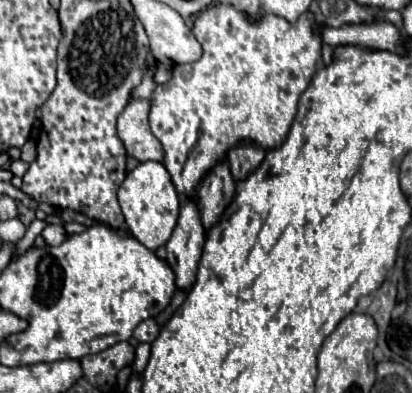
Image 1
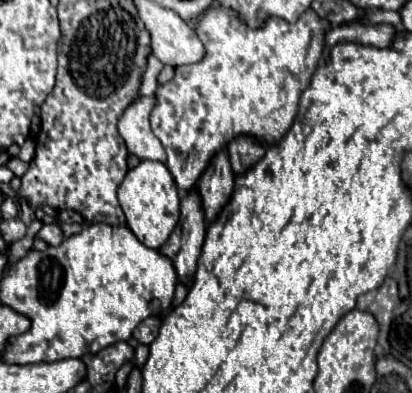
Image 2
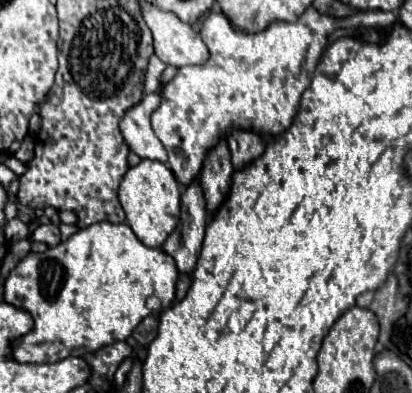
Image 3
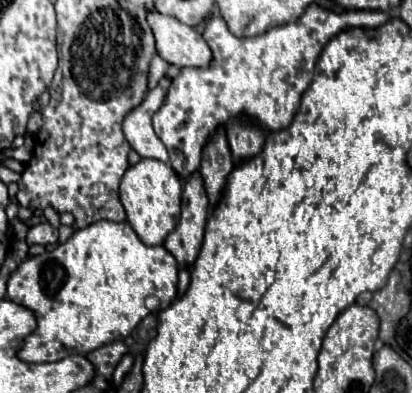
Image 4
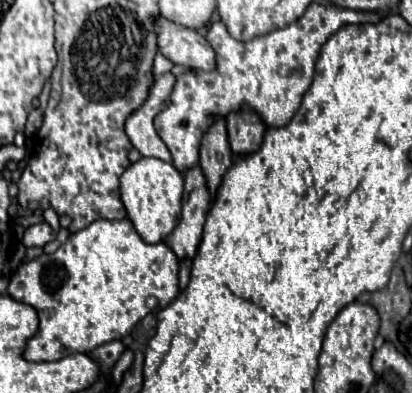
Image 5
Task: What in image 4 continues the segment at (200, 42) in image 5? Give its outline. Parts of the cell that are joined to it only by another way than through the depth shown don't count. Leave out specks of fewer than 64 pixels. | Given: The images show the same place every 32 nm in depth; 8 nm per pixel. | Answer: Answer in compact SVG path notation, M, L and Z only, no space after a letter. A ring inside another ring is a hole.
M158 10L148 12L146 20L156 38L156 52L168 64L174 64L178 68L208 66L208 60L212 60L212 52L202 40L200 32L196 32L192 26L186 26L174 16L162 14Z

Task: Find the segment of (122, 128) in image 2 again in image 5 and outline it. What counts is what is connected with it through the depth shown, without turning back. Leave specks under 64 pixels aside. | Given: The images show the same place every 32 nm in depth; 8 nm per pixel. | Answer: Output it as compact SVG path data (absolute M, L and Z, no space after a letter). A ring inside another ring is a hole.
M170 72L162 74L152 86L146 102L138 110L134 110L124 124L126 136L142 156L160 158L164 162L170 162L172 158L166 144L160 140L160 136L154 130L154 116L164 108L164 104L168 104L168 96L174 86L174 80L176 78Z

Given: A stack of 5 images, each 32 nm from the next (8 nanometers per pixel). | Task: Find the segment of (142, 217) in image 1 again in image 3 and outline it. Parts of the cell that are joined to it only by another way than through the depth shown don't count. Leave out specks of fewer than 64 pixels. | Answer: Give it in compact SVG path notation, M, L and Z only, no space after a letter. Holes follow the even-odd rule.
M142 160L130 168L120 184L118 200L126 212L126 222L138 240L150 248L158 248L170 236L180 220L180 186L172 170L158 160Z

